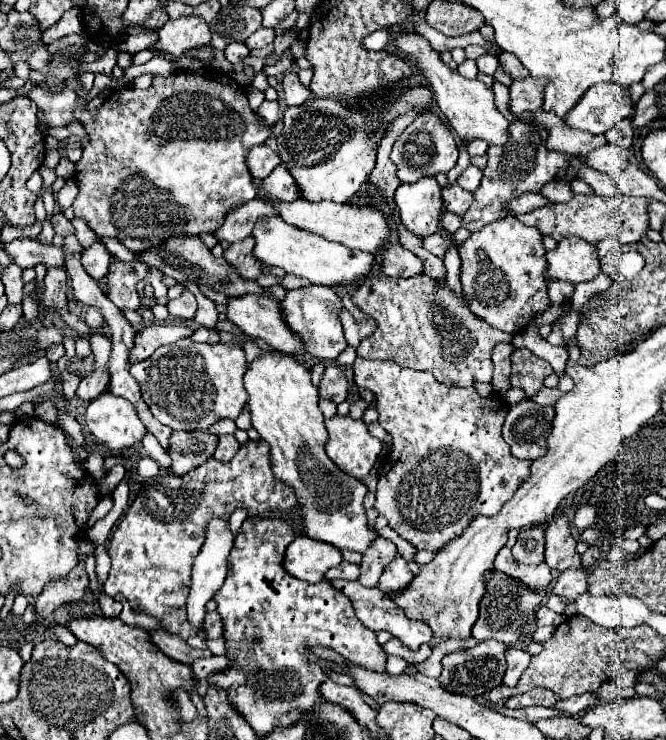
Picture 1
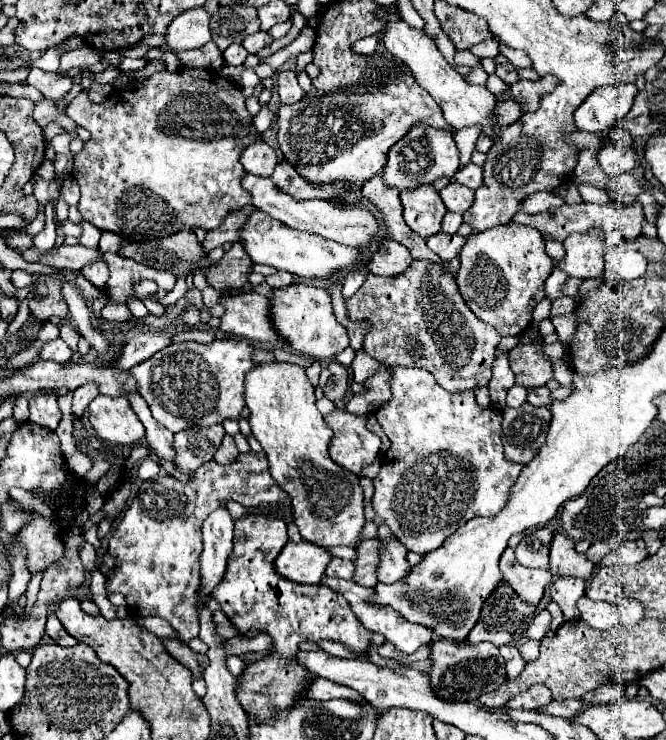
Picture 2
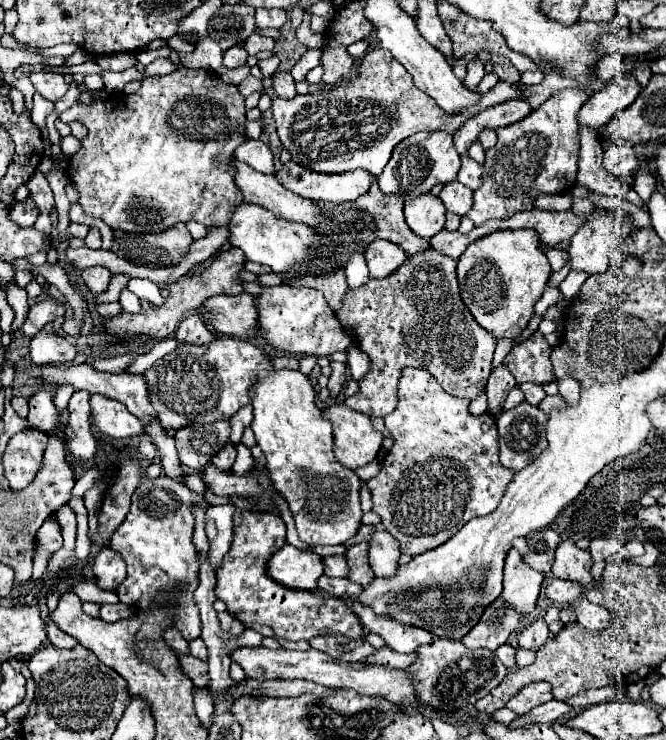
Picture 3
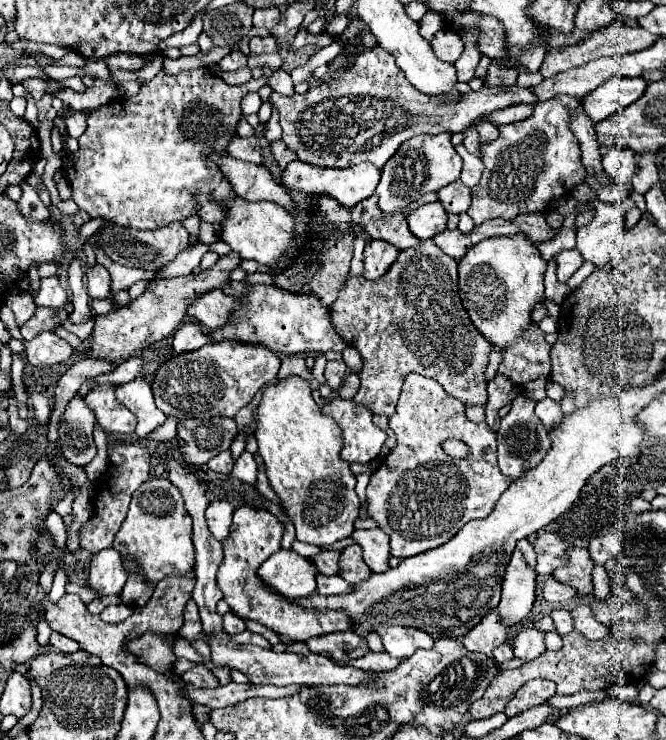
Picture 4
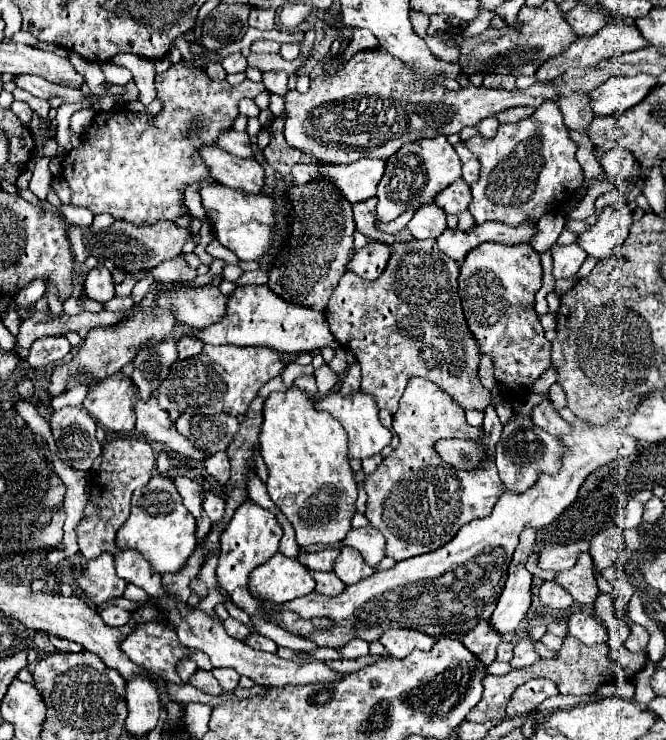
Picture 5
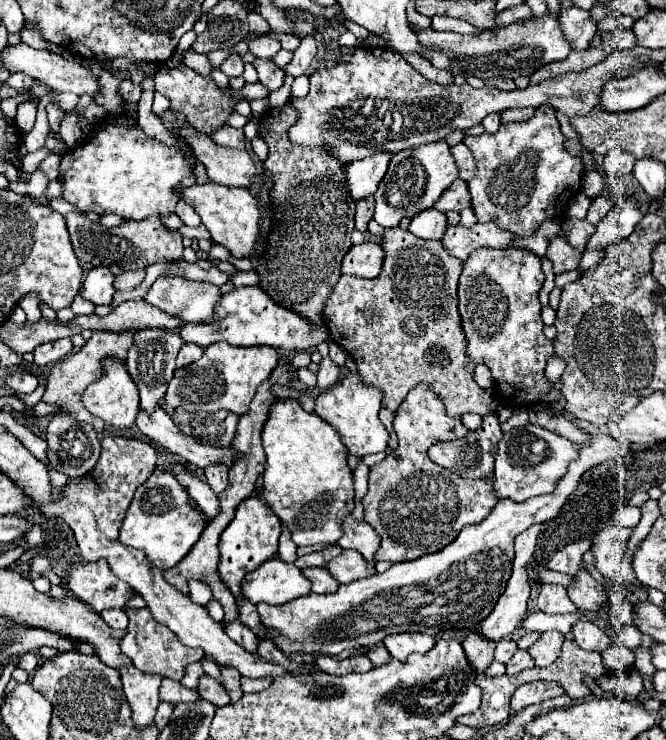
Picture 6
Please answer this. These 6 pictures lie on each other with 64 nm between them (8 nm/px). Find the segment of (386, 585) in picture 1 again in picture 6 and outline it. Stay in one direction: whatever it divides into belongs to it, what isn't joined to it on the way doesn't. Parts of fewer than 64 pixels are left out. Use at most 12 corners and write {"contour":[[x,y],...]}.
{"contour":[[344,516],[342,548],[358,550],[374,564],[380,536],[364,520]]}

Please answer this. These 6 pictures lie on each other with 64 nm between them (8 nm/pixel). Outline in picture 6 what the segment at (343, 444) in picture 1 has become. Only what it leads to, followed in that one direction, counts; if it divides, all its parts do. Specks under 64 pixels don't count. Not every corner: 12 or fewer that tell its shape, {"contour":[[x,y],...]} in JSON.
{"contour":[[350,372],[318,394],[316,414],[350,454],[384,452],[384,394]]}

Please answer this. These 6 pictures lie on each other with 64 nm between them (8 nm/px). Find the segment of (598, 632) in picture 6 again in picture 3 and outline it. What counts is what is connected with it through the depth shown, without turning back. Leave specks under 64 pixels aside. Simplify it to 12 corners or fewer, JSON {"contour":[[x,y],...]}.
{"contour":[[586,598],[574,602],[576,622],[590,632],[610,624],[610,612]]}

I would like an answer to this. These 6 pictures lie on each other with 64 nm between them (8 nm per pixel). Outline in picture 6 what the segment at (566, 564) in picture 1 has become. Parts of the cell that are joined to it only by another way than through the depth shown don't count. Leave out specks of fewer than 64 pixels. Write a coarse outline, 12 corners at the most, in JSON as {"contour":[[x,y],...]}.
{"contour":[[586,568],[574,576],[568,598],[580,612],[608,604],[604,586]]}

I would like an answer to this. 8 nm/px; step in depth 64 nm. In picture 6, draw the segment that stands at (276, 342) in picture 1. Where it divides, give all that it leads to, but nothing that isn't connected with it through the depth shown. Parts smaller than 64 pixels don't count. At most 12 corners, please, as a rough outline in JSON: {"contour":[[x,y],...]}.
{"contour":[[160,276],[144,300],[184,322],[212,320],[220,288]]}

